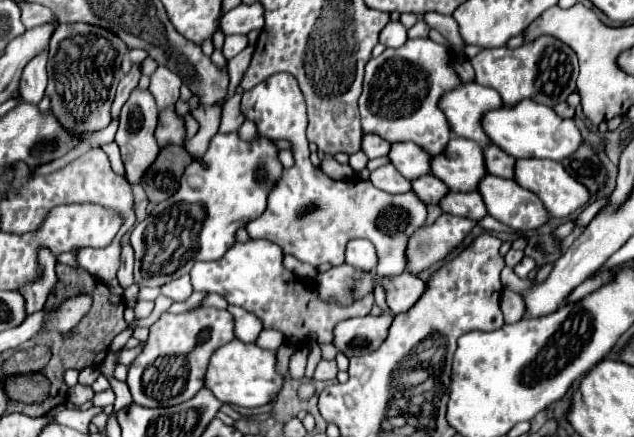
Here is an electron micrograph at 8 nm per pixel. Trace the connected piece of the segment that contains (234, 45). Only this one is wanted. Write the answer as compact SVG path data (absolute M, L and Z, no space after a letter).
M230 34L230 36L226 36L226 40L224 40L224 56L226 56L226 60L234 58L246 46L248 46L248 36L244 36L244 34L236 34L236 36Z

